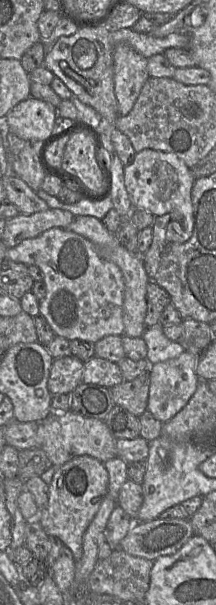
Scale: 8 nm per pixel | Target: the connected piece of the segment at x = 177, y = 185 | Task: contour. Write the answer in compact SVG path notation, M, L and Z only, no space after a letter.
M153 149L136 153L133 163L124 167L124 182L134 209L142 209L153 216L169 214L171 221L166 228L166 237L175 243L188 241L194 229L191 191L195 182L191 169L175 154Z

